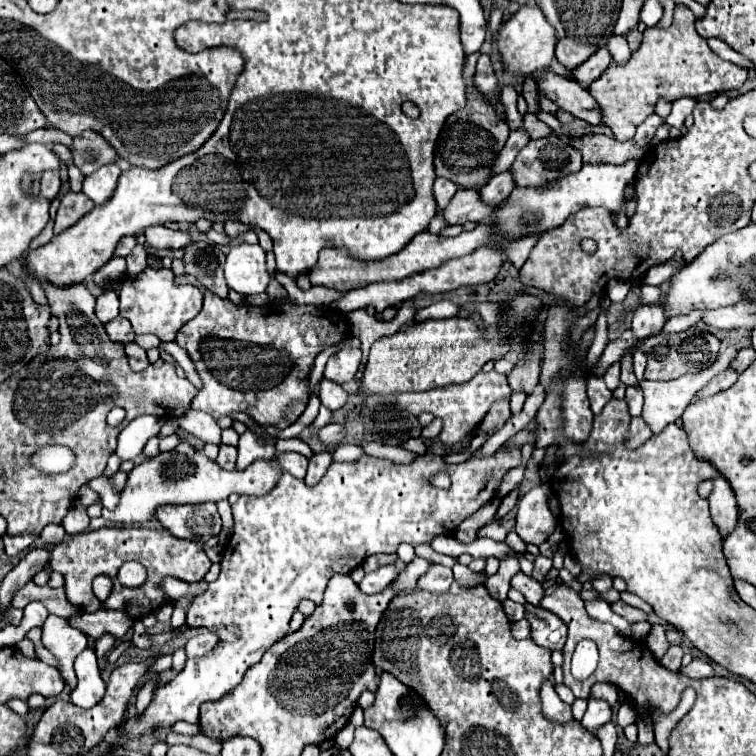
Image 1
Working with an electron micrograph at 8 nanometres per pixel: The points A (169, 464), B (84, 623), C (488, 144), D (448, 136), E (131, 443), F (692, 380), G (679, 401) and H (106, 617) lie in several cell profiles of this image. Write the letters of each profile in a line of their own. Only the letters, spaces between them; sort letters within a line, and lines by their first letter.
A
B H
C D
E
F G

